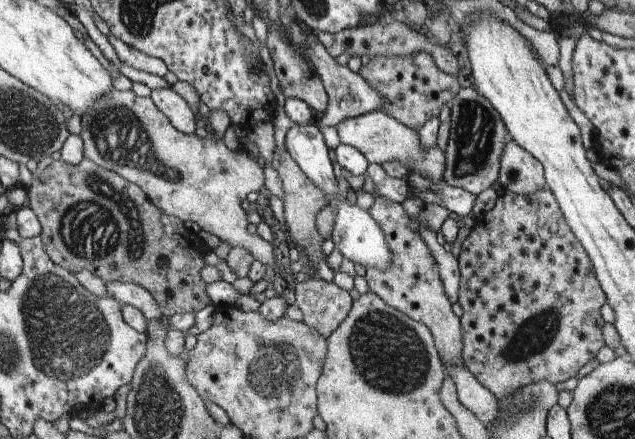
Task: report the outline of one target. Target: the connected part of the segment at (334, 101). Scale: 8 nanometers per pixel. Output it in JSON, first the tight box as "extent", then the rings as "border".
{"extent":[305,28,383,126],"border":[[[305,28],[306,36],[308,36],[307,50],[309,51],[308,60],[319,74],[320,80],[323,82],[324,88],[328,95],[328,104],[322,115],[317,117],[320,126],[336,126],[344,119],[354,118],[358,115],[372,112],[373,110],[383,107],[383,97],[378,94],[358,73],[348,68],[348,65],[342,66],[334,60],[334,57],[328,54],[322,43],[318,41],[314,32]]]}

